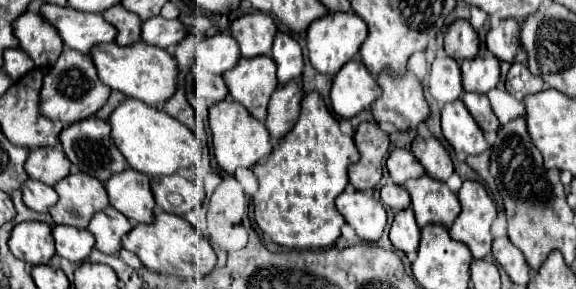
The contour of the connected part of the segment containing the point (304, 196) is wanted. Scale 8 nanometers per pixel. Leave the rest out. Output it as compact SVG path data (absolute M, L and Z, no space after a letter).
M310 92L302 98L302 112L296 126L280 140L272 154L254 166L254 174L260 182L260 190L254 194L254 220L258 228L272 242L294 248L294 250L316 250L330 248L340 238L340 228L344 226L344 216L336 210L334 200L344 192L348 184L348 166L358 160L358 150L352 136L346 136L338 128L338 120L328 112L322 96Z

